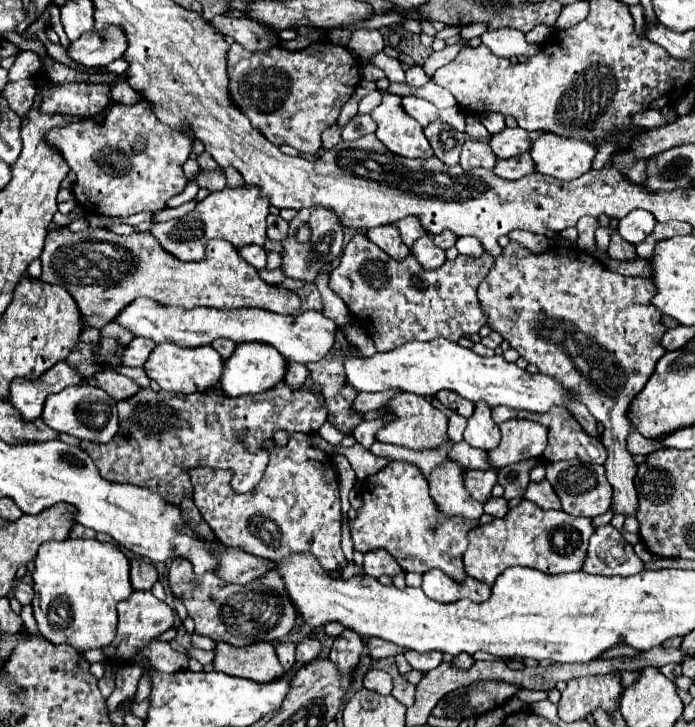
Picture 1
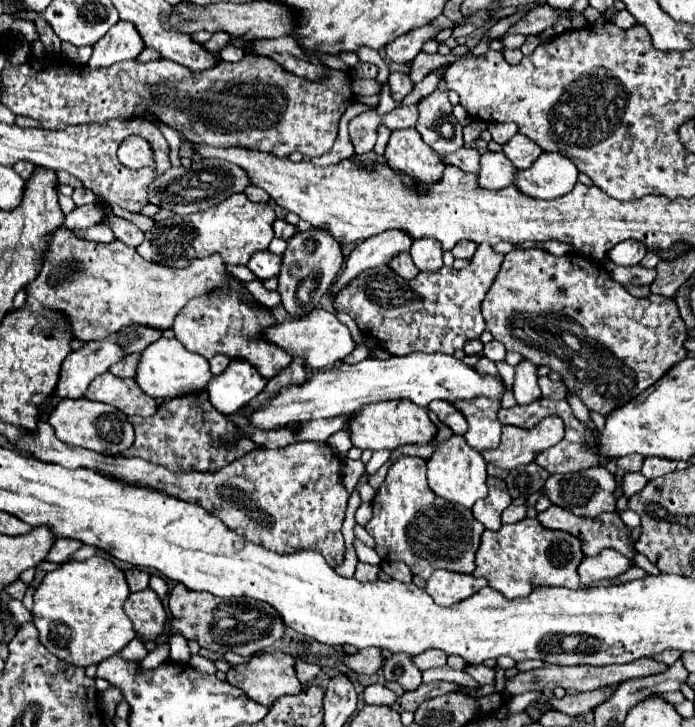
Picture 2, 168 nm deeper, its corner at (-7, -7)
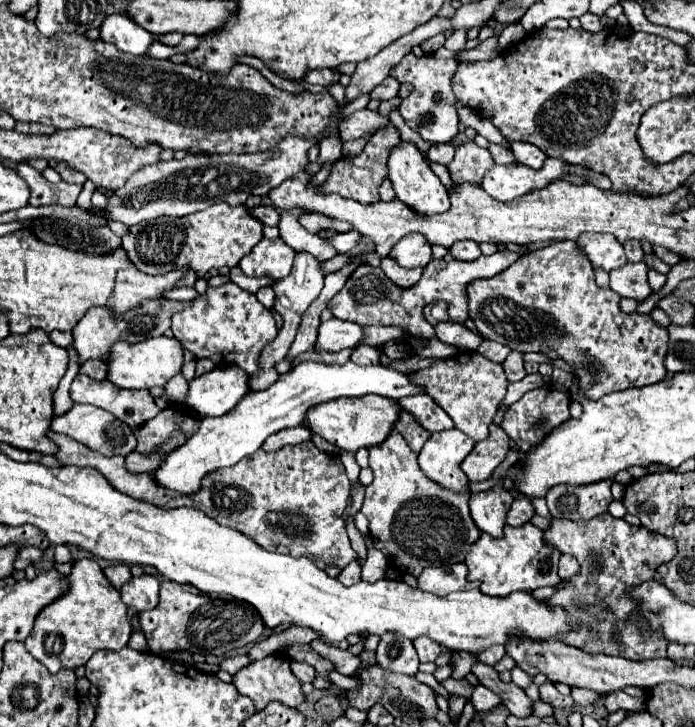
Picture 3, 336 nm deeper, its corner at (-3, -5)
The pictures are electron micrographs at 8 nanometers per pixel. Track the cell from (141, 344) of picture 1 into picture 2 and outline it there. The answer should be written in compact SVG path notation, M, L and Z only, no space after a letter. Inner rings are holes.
M127 355L127 359L121 359L109 371L115 377L135 377L135 363L137 361L139 361L139 355Z

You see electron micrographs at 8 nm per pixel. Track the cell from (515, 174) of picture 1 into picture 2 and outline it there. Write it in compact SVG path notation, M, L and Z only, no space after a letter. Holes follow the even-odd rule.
M485 151L481 153L481 159L479 159L479 171L477 171L479 187L483 189L509 187L513 185L515 171L517 169L513 167L513 163L501 151L499 153Z

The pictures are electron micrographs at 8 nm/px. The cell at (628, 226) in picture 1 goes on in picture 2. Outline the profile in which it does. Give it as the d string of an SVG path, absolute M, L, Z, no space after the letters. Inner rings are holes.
M629 239L629 241L623 241L623 243L615 245L607 253L607 257L615 265L631 267L631 265L637 265L645 257L645 253L647 253L647 249L643 247L643 243L631 243L631 239Z

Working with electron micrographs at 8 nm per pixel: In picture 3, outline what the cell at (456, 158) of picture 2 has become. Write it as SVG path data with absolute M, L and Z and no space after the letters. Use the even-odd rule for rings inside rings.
M433 145L429 151L427 151L427 157L429 161L433 163L441 163L441 165L449 165L455 157L455 147L451 145Z

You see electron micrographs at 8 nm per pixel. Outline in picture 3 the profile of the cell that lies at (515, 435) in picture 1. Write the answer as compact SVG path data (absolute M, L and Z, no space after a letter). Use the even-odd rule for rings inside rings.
M499 425L489 427L489 439L475 443L473 451L467 455L467 459L461 463L461 469L471 481L485 481L491 477L491 473L505 461L511 441L507 433Z

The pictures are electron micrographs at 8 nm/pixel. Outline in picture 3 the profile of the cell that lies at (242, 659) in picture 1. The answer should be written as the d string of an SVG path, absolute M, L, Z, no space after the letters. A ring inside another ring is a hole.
M269 655L249 663L233 675L233 685L255 703L257 711L265 709L269 701L281 701L289 707L303 701L301 681L293 675L289 659L283 655Z

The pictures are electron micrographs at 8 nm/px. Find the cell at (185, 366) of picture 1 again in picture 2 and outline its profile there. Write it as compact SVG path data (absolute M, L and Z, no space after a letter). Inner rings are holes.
M157 339L147 349L141 351L135 381L141 387L143 393L147 393L153 399L165 399L165 397L181 397L187 393L199 393L205 389L205 385L211 379L209 361L203 359L203 355L195 355L183 347L177 339Z

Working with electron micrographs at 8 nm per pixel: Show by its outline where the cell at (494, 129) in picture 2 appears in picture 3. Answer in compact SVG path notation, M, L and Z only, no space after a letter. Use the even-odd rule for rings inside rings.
M551 157L545 159L543 169L527 169L519 163L495 165L491 171L485 173L479 185L497 201L511 201L515 197L551 185L551 181L561 179L567 171L569 165L565 161Z

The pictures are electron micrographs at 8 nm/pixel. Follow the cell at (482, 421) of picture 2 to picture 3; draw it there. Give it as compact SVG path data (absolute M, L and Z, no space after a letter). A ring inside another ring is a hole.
M463 351L427 369L411 373L411 379L425 387L427 395L431 395L445 409L459 431L469 435L473 441L483 441L489 437L489 425L493 423L507 389L507 379L499 363L489 361L477 351Z

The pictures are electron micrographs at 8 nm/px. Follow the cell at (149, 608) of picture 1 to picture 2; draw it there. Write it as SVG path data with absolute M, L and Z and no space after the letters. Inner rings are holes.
M153 589L131 593L125 601L125 613L131 619L137 637L141 637L143 641L157 639L165 631L167 613Z

